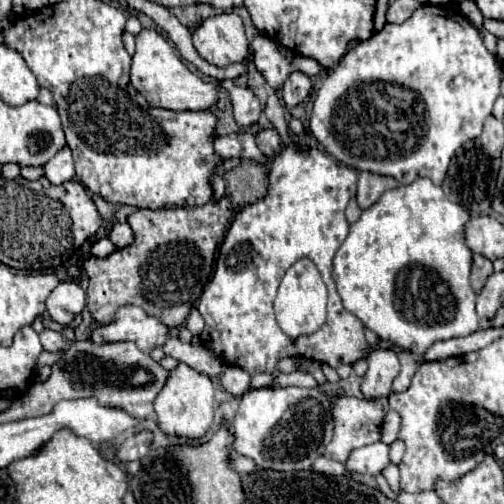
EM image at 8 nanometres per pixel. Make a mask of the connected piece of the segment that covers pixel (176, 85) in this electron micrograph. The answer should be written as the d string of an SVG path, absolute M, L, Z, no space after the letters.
M141 29L141 33L135 35L135 45L137 45L135 55L131 59L131 83L153 107L163 107L173 111L205 111L217 101L217 85L207 77L201 77L197 71L193 71L173 49L173 45L169 45L165 37L159 35L155 29Z

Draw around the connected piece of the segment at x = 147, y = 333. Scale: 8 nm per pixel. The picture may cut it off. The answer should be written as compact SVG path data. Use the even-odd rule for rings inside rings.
M127 305L117 311L111 323L97 327L91 333L91 341L95 343L133 341L143 353L149 353L153 347L163 347L167 335L169 329L159 319L147 315L141 307Z

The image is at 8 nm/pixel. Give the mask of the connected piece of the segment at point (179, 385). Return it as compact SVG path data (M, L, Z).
M179 363L173 371L169 371L169 379L165 381L165 387L155 397L155 413L157 423L167 435L179 435L179 437L203 437L207 429L213 423L215 413L215 401L213 401L213 383L205 373L199 373L191 369L185 363Z

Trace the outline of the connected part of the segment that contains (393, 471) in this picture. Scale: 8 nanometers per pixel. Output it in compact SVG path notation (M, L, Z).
M387 465L387 467L381 471L381 475L387 479L387 483L389 483L389 487L391 487L393 491L399 491L399 467L397 467L397 465Z

